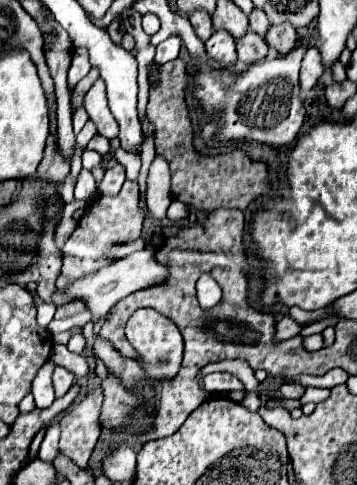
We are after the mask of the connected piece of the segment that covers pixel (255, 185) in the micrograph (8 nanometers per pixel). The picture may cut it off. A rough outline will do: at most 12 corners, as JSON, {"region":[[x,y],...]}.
{"region":[[185,63],[149,75],[147,117],[171,191],[199,211],[241,209],[269,191],[245,151],[201,157]]}

